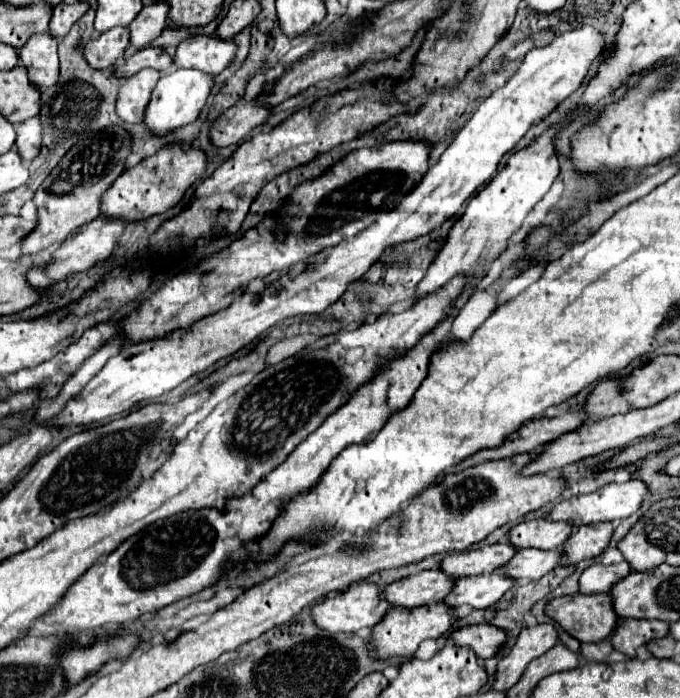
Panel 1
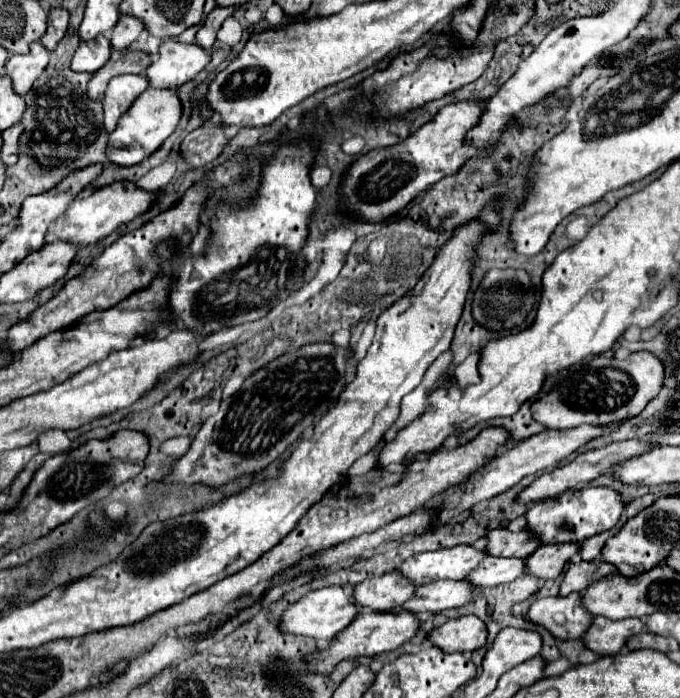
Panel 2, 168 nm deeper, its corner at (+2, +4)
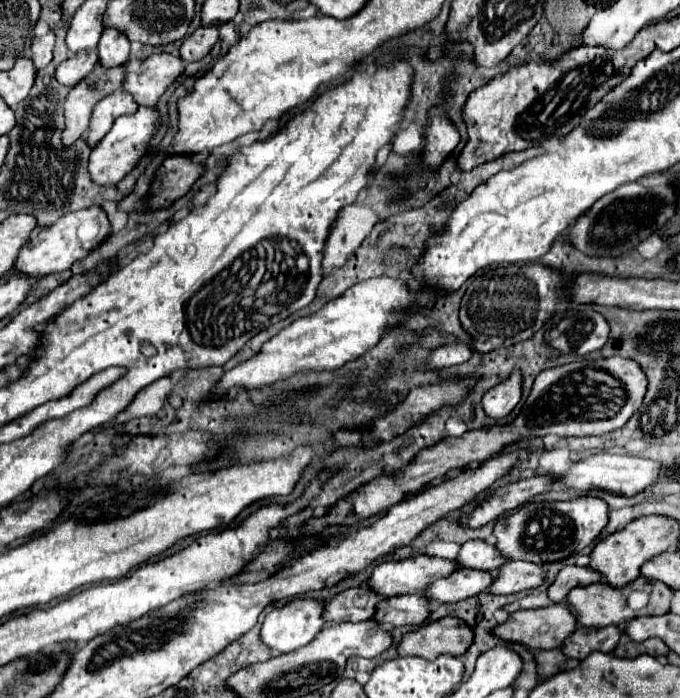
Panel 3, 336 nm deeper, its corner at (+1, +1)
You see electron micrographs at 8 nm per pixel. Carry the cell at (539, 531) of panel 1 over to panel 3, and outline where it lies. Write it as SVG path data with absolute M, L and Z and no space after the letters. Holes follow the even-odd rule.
M468 540L462 544L454 562L458 564L458 568L494 572L498 566L506 562L506 558L492 544L486 544L484 540Z

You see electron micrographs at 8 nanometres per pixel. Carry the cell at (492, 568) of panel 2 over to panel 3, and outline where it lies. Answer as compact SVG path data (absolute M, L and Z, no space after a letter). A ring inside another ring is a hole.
M462 568L462 570L454 570L452 576L448 576L448 578L436 580L422 594L428 600L436 600L436 602L444 602L444 604L458 602L458 600L476 596L476 594L488 590L492 580L494 580L494 576L490 572Z

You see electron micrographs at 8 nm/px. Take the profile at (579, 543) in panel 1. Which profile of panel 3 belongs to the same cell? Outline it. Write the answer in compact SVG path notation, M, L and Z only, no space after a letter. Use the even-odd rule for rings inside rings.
M512 560L502 564L494 572L494 584L490 584L488 592L494 594L516 594L520 590L532 590L538 588L544 582L542 566L532 562L520 562Z

